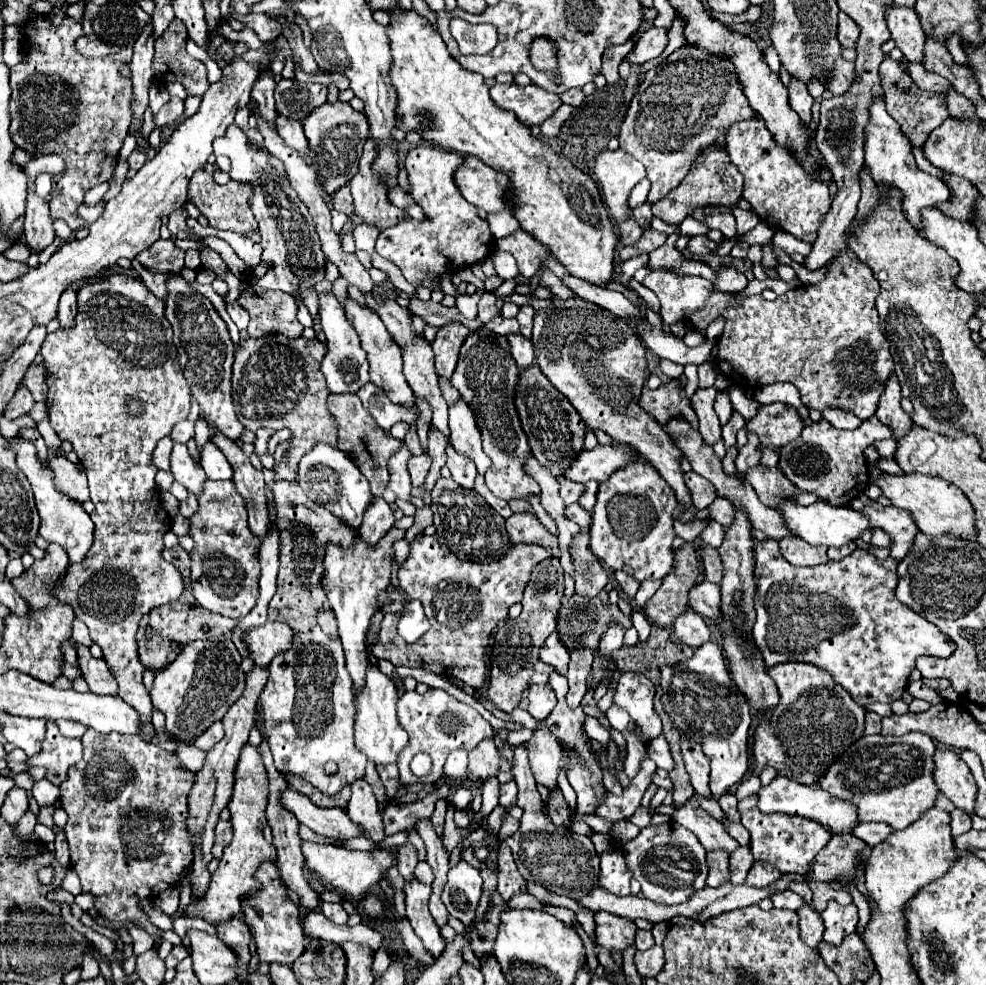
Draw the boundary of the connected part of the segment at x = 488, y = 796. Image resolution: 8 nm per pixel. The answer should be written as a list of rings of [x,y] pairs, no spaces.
[[[494,777],[494,779],[488,779],[482,787],[482,809],[480,813],[476,813],[476,823],[472,825],[472,829],[478,827],[480,817],[486,817],[494,807],[498,807],[498,799],[500,799],[500,781]]]

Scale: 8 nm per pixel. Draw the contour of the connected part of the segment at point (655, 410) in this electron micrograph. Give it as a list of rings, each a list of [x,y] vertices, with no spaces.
[[[674,379],[670,383],[660,385],[656,391],[644,389],[640,395],[640,403],[638,403],[648,415],[652,415],[662,427],[666,427],[666,423],[676,417],[678,413],[682,413],[692,425],[694,429],[698,427],[698,417],[694,415],[694,411],[688,405],[688,399],[684,395],[684,389],[680,389],[680,383]]]

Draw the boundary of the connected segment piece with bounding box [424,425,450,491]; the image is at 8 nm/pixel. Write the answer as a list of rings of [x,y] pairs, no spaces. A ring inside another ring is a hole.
[[[430,425],[430,427],[432,427],[432,431],[428,431],[428,455],[432,457],[432,469],[430,469],[430,473],[426,477],[426,483],[424,483],[424,487],[428,487],[428,491],[438,481],[440,469],[446,465],[446,447],[448,447],[448,441],[450,441],[434,425]]]

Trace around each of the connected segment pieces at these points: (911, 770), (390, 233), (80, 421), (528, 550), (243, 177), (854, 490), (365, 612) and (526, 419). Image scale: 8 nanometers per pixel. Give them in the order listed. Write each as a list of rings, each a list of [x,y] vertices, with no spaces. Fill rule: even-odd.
[[[906,733],[902,737],[864,735],[828,769],[820,789],[854,801],[860,821],[878,821],[892,825],[892,829],[906,829],[934,807],[940,793],[934,781],[934,751],[934,741],[922,733]]]
[[[430,147],[412,149],[404,161],[412,185],[412,197],[424,209],[428,221],[408,219],[404,223],[398,223],[396,227],[384,229],[378,235],[376,251],[382,257],[396,263],[402,275],[406,277],[406,281],[412,283],[414,287],[424,285],[434,289],[436,285],[440,285],[440,281],[426,279],[428,273],[440,277],[450,269],[460,269],[464,265],[480,263],[490,255],[492,235],[488,229],[488,221],[478,217],[478,209],[462,197],[454,181],[454,173],[462,163],[464,157],[460,153],[446,149],[430,149]]]
[[[112,273],[104,279],[98,279],[98,281],[90,281],[86,285],[82,285],[78,289],[78,315],[76,315],[76,325],[72,329],[58,329],[54,333],[50,333],[46,337],[46,341],[42,343],[42,351],[44,355],[44,367],[46,367],[46,385],[48,385],[48,399],[46,399],[46,407],[48,407],[48,415],[50,415],[50,425],[54,427],[54,431],[58,433],[60,439],[68,439],[74,447],[74,453],[80,457],[82,465],[86,467],[86,475],[88,475],[88,487],[90,487],[90,499],[92,503],[96,505],[94,513],[90,515],[94,525],[96,525],[96,539],[94,539],[94,545],[90,549],[90,553],[86,555],[86,561],[82,565],[70,565],[68,567],[68,573],[66,577],[62,579],[60,587],[54,591],[56,593],[56,599],[62,601],[62,603],[68,603],[74,607],[74,613],[80,621],[84,621],[90,629],[90,637],[94,643],[98,643],[104,651],[104,661],[108,663],[114,679],[118,681],[118,695],[128,703],[132,705],[134,709],[138,709],[138,713],[142,713],[142,721],[150,721],[150,713],[152,713],[152,701],[150,701],[150,695],[142,683],[142,671],[144,671],[144,665],[138,657],[138,647],[136,647],[136,631],[140,627],[140,619],[152,611],[154,607],[158,605],[164,605],[164,603],[170,603],[174,601],[182,589],[184,589],[184,579],[182,579],[182,573],[170,565],[164,557],[162,557],[162,551],[164,551],[164,533],[170,529],[170,515],[162,509],[162,503],[160,503],[160,491],[156,487],[156,473],[158,469],[152,465],[152,451],[156,447],[156,443],[170,435],[172,427],[180,421],[186,419],[188,411],[190,411],[190,401],[192,401],[192,391],[190,391],[190,385],[188,381],[184,379],[182,375],[182,369],[178,365],[178,351],[172,343],[172,329],[170,329],[170,323],[166,321],[164,317],[164,303],[160,299],[156,299],[138,279],[134,277],[128,277],[128,275],[118,275],[118,273]],[[128,397],[134,397],[134,399],[140,399],[146,403],[146,411],[142,417],[138,419],[130,419],[124,409],[122,409],[122,403],[128,399]]]
[[[418,535],[410,543],[410,553],[398,571],[400,589],[422,601],[432,627],[416,643],[406,643],[394,629],[382,629],[380,641],[372,647],[378,659],[388,659],[395,667],[430,669],[442,677],[456,677],[474,689],[486,685],[486,649],[490,635],[498,623],[508,619],[508,609],[522,601],[530,571],[538,561],[550,557],[550,549],[542,545],[514,545],[500,563],[480,565],[460,561],[452,551],[442,549],[438,535]]]
[[[236,123],[230,125],[226,137],[214,141],[214,155],[228,155],[232,161],[230,177],[236,181],[250,181],[254,185],[254,197],[250,199],[250,205],[258,219],[258,233],[262,237],[262,261],[270,263],[270,269],[260,279],[260,285],[264,289],[280,289],[292,293],[298,303],[298,321],[304,327],[314,327],[314,319],[296,287],[314,287],[326,277],[326,255],[322,253],[320,237],[306,205],[302,205],[290,183],[270,167],[266,153],[248,145],[244,131]]]
[[[876,417],[862,421],[862,425],[854,431],[844,431],[832,427],[828,421],[818,421],[800,433],[790,445],[780,449],[780,469],[790,481],[806,493],[816,493],[820,501],[830,505],[850,505],[854,497],[858,497],[866,483],[858,479],[858,475],[868,473],[868,463],[864,459],[864,449],[878,439],[892,437],[892,429],[882,425]]]
[[[390,529],[390,533],[374,547],[370,549],[362,539],[358,539],[350,549],[342,549],[342,547],[336,547],[336,545],[328,545],[326,549],[326,577],[322,579],[322,585],[326,585],[326,595],[328,595],[328,603],[338,619],[338,635],[340,635],[340,641],[344,645],[344,657],[346,657],[346,669],[354,681],[354,691],[360,693],[362,687],[366,685],[366,671],[370,667],[370,661],[368,661],[368,647],[366,647],[366,631],[368,631],[368,625],[370,625],[370,619],[374,615],[374,611],[378,607],[384,607],[388,605],[390,601],[386,601],[386,593],[382,593],[382,589],[386,589],[386,585],[390,583],[390,563],[392,563],[392,555],[394,555],[394,549],[392,549],[392,541],[404,537],[404,529]]]
[[[536,363],[530,369],[520,369],[520,373],[522,377],[518,381],[516,405],[522,429],[528,435],[532,455],[538,459],[538,463],[544,465],[556,479],[560,479],[584,449],[586,423],[580,419],[580,413],[570,405],[570,401],[556,387],[552,387],[546,377],[542,377],[542,371]]]

